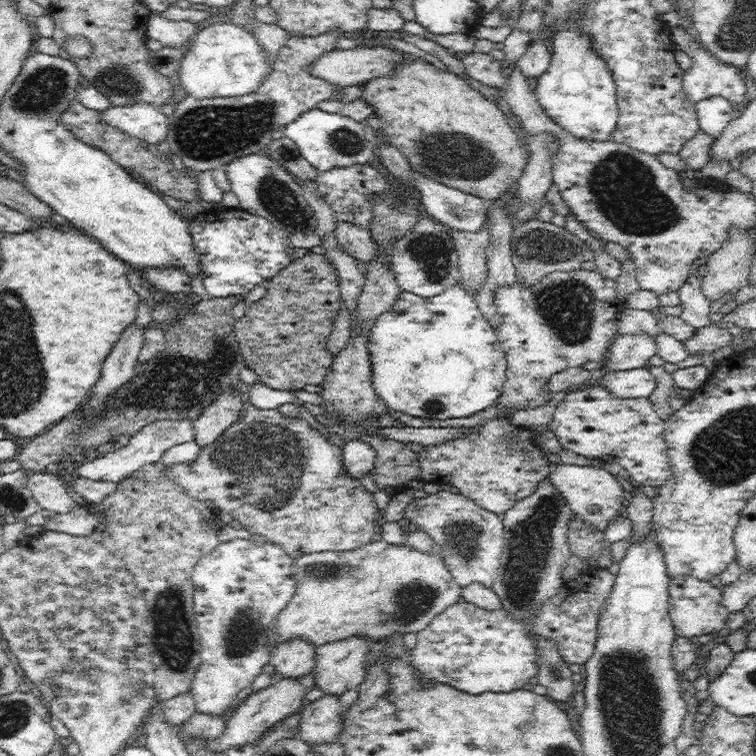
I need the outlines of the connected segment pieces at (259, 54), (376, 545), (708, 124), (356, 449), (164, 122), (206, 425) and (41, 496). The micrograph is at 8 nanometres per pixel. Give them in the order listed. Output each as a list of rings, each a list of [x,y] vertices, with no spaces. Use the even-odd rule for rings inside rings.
[[[232,22],[200,26],[190,45],[190,52],[180,64],[179,80],[184,88],[182,93],[197,100],[250,95],[259,90],[260,84],[271,71],[272,64],[268,63],[266,51],[255,34]]]
[[[384,540],[381,541],[370,541],[369,543],[363,544],[354,550],[348,550],[344,552],[324,551],[324,552],[313,552],[300,556],[300,558],[294,559],[294,569],[297,588],[294,596],[288,602],[286,608],[279,612],[276,616],[276,626],[274,626],[274,632],[272,632],[272,640],[270,645],[274,648],[277,644],[287,641],[292,637],[302,637],[314,646],[319,647],[326,643],[331,643],[335,640],[347,639],[353,636],[366,637],[373,641],[380,641],[395,632],[408,634],[408,632],[418,632],[420,629],[426,628],[432,619],[441,612],[444,612],[451,604],[456,604],[461,591],[463,590],[451,576],[451,573],[444,563],[444,557],[440,553],[439,548],[434,548],[436,551],[422,552],[406,545],[396,545],[387,543]]]
[[[710,96],[695,106],[700,131],[712,138],[720,136],[720,133],[731,121],[732,113],[736,109],[722,96]]]
[[[357,439],[348,440],[343,446],[344,469],[352,479],[361,480],[374,469],[376,451]]]
[[[134,102],[132,106],[111,105],[100,117],[104,123],[124,129],[150,144],[156,145],[167,138],[169,118],[159,107],[148,102]]]
[[[235,388],[226,390],[218,400],[214,400],[196,420],[193,431],[196,445],[201,449],[220,439],[221,435],[242,416],[242,399]]]
[[[38,472],[28,478],[27,486],[39,509],[62,515],[76,506],[68,494],[67,480],[59,473]]]

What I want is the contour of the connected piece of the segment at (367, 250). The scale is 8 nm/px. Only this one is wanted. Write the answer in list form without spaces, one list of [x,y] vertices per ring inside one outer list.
[[[336,221],[334,234],[339,246],[348,251],[355,259],[362,260],[367,264],[377,255],[376,243],[368,229],[350,223]]]

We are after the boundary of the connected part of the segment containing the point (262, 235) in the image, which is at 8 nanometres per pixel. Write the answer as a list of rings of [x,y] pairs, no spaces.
[[[227,209],[198,214],[189,221],[194,247],[202,263],[202,282],[209,296],[245,295],[254,286],[267,284],[292,262],[294,247],[289,231],[244,209]]]

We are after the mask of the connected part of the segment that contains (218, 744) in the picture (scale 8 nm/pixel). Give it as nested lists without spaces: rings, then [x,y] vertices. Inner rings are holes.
[[[312,673],[302,679],[282,677],[277,683],[271,684],[262,690],[253,691],[235,707],[234,712],[231,712],[224,734],[220,738],[210,739],[208,751],[226,752],[230,747],[239,747],[242,744],[256,745],[260,742],[259,738],[264,734],[264,730],[279,721],[281,722],[287,716],[300,711],[305,704],[303,698],[306,687],[311,685],[312,682]]]

